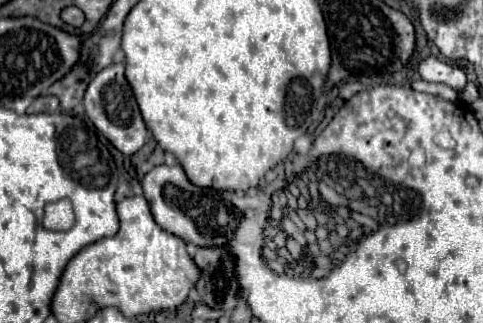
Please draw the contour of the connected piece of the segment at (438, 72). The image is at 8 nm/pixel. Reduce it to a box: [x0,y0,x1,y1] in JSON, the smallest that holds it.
[418,56,466,92]

